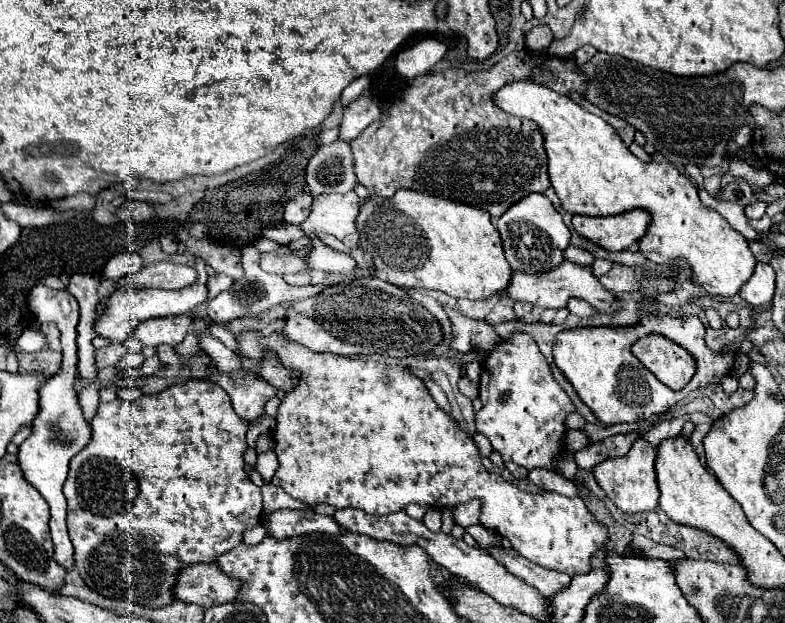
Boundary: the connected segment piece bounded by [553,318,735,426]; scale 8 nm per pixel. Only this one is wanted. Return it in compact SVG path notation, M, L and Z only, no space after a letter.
M655 318L643 320L643 324L633 328L575 328L557 334L553 344L555 366L563 372L563 376L573 384L575 392L589 406L589 410L605 424L621 424L621 422L639 422L651 416L657 416L671 406L675 406L683 396L699 386L715 386L725 374L731 372L735 354L733 352L707 352L695 356L697 372L689 380L687 388L675 392L661 384L651 372L631 354L631 346L645 334L655 334Z

